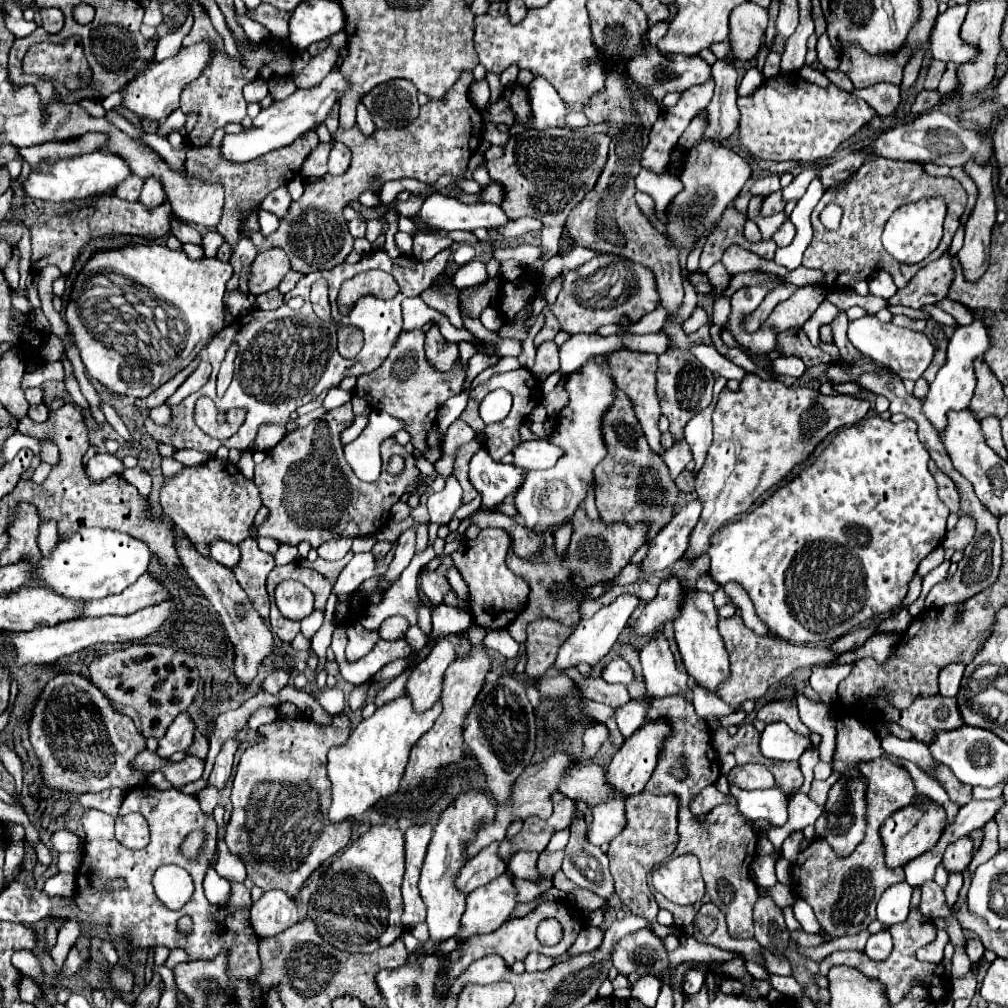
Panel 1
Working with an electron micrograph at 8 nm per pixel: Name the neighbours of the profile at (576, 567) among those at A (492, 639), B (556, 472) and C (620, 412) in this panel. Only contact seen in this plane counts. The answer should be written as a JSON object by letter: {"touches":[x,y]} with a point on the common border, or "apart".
{"A":{"touches":[513,637]},"B":{"touches":[574,514]},"C":{"touches":[628,525]}}

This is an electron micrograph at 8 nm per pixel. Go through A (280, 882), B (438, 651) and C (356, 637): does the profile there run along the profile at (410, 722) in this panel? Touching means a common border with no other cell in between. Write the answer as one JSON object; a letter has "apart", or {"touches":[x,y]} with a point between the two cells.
{"A":{"touches":[331,785]},"B":{"touches":[414,703]},"C":"apart"}

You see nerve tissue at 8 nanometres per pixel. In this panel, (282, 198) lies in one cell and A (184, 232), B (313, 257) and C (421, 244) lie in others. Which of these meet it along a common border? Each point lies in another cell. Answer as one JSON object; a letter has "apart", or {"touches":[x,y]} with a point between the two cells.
{"A":"apart","B":{"touches":[288,210]},"C":"apart"}

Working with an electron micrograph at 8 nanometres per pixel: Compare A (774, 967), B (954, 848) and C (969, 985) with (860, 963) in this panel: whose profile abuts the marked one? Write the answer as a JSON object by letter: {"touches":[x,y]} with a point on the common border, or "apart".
{"A":"apart","B":"apart","C":{"touches":[947,987]}}

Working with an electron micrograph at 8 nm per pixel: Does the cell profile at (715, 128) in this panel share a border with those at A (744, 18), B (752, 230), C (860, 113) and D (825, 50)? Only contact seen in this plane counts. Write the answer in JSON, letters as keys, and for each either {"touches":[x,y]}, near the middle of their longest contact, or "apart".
{"A":{"touches":[734,54]},"B":"apart","C":{"touches":[738,111]},"D":"apart"}

